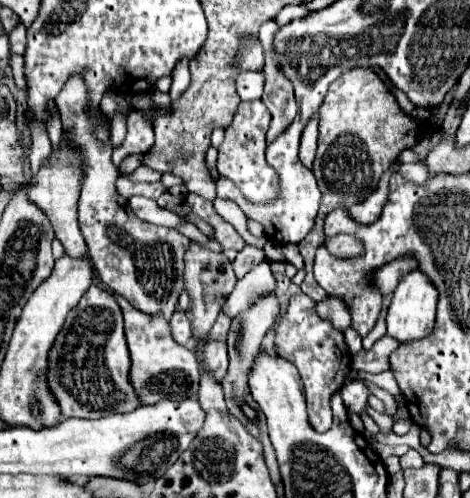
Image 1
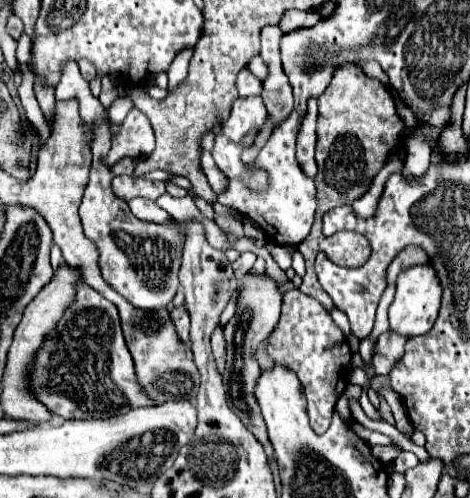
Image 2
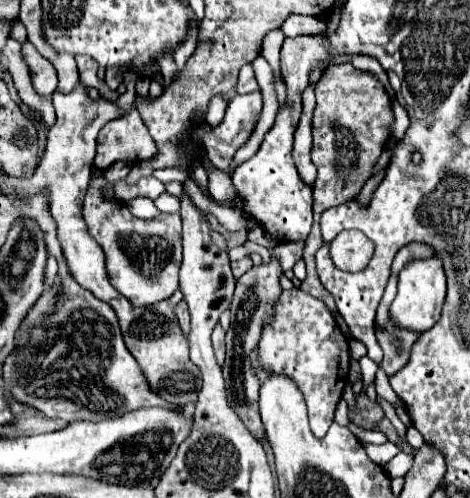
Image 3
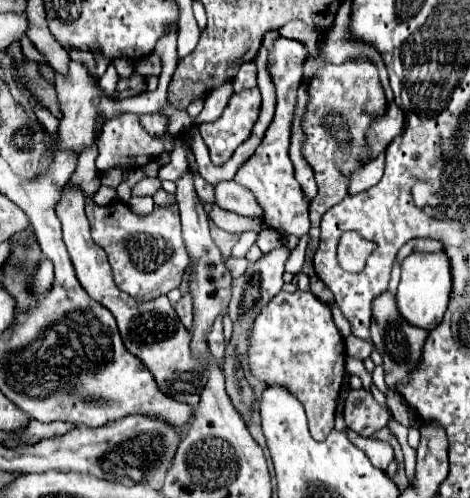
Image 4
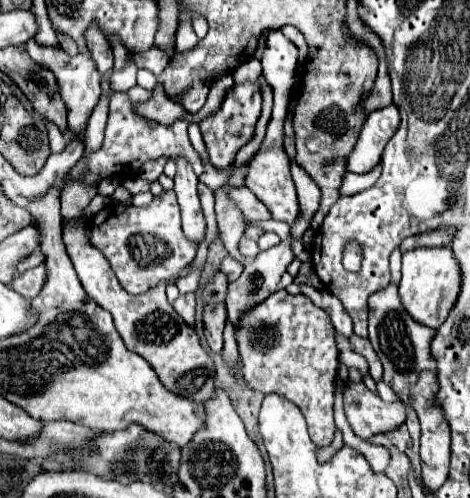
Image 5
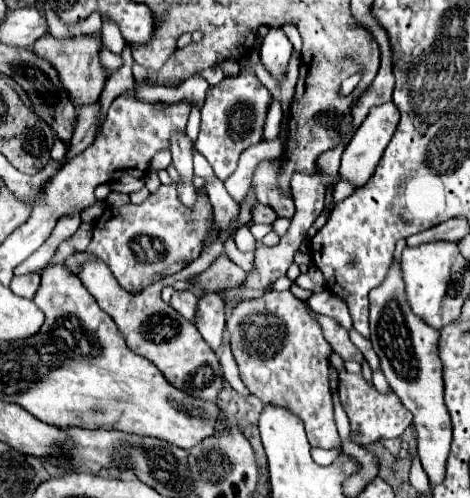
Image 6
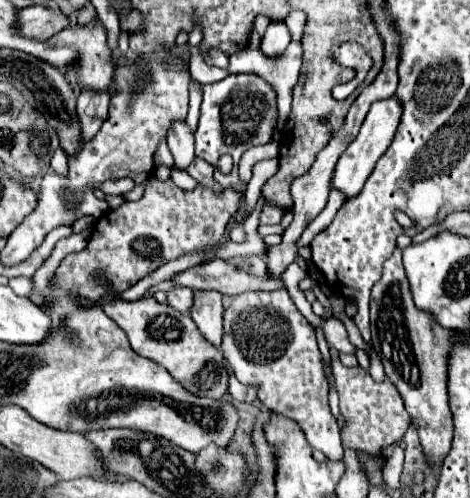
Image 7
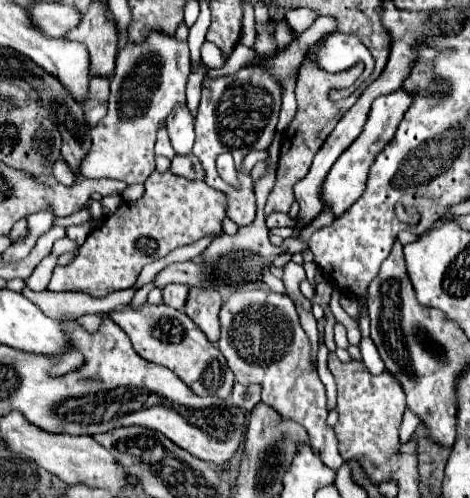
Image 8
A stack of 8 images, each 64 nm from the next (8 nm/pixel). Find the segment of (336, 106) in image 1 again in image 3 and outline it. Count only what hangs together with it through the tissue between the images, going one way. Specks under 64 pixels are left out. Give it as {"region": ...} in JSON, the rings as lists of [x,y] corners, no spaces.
{"region":[[[349,62],[330,65],[323,72],[314,86],[316,108],[314,108],[314,118],[312,118],[312,138],[314,138],[312,162],[318,168],[318,178],[314,186],[314,224],[304,248],[304,262],[306,262],[308,276],[300,288],[312,294],[314,298],[320,298],[336,316],[338,310],[336,310],[334,298],[322,286],[314,268],[314,254],[322,246],[320,214],[360,194],[360,188],[370,178],[372,168],[388,142],[388,134],[390,134],[388,124],[392,122],[392,108],[390,108],[390,100],[386,96],[384,86],[374,74],[366,70],[358,70]]]}

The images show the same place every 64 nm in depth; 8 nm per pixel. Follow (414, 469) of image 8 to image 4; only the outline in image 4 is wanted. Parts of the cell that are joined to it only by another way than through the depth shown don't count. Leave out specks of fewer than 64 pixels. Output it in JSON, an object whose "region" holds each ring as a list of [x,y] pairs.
{"region":[[[366,388],[348,390],[344,402],[344,420],[348,428],[360,436],[372,436],[376,430],[388,426],[390,418],[392,412],[386,406],[380,406]]]}

